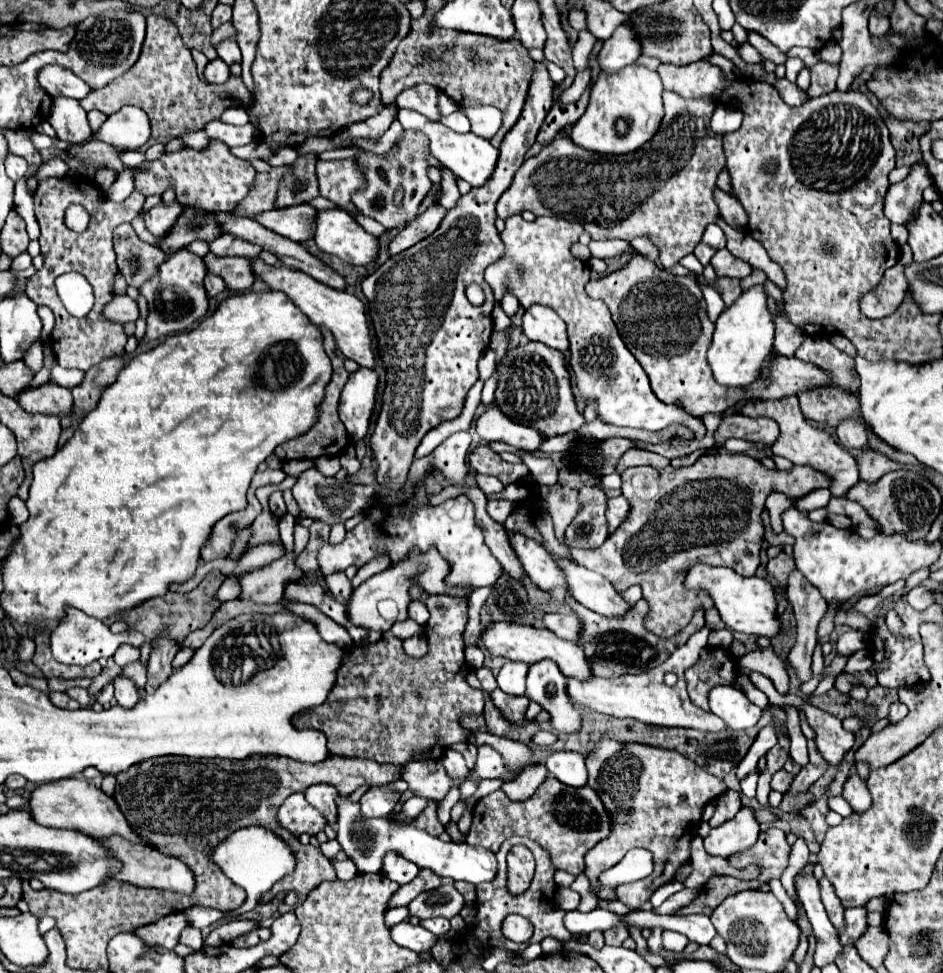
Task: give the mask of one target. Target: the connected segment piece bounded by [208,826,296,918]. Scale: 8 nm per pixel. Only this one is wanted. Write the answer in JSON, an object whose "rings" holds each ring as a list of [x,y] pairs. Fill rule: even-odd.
{"rings":[[[246,826],[246,828],[238,828],[236,832],[232,832],[224,842],[220,842],[216,848],[210,850],[210,860],[238,886],[242,886],[248,894],[246,902],[236,910],[236,914],[230,912],[230,918],[238,918],[250,910],[254,910],[260,900],[262,894],[270,892],[272,886],[292,874],[296,870],[296,854],[292,852],[292,848],[288,846],[288,842],[284,842],[280,836],[276,836],[274,832],[270,832],[264,826]]]}

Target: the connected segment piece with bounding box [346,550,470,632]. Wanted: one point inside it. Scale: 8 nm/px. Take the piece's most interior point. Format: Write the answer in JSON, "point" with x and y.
{"point":[428,569]}

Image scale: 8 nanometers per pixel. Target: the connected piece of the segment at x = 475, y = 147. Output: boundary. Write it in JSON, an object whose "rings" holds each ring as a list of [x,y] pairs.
{"rings":[[[408,108],[398,110],[398,120],[404,126],[404,130],[426,134],[428,140],[430,140],[430,152],[432,152],[432,156],[440,164],[444,164],[446,168],[450,168],[454,172],[454,176],[464,178],[470,186],[482,186],[488,180],[488,176],[492,174],[492,170],[496,166],[496,158],[498,158],[498,148],[494,148],[488,140],[478,138],[472,132],[458,134],[458,132],[450,130],[448,126],[444,126],[442,122],[432,122],[424,114],[420,114],[416,110],[408,110]]]}

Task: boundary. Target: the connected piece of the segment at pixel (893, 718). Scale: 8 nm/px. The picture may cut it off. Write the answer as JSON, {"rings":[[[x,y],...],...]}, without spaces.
{"rings":[[[898,700],[898,702],[894,702],[892,706],[890,706],[890,712],[888,712],[888,720],[890,720],[890,724],[898,724],[904,716],[908,714],[908,708]]]}

